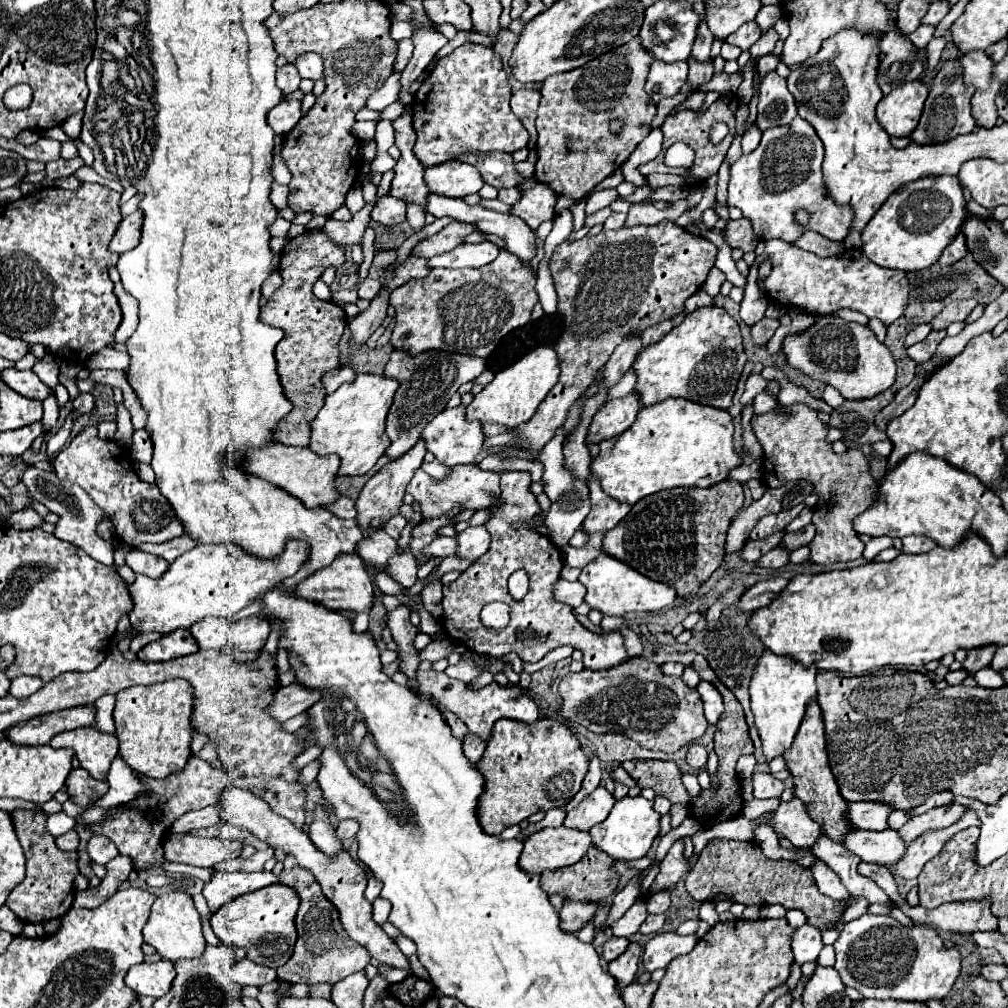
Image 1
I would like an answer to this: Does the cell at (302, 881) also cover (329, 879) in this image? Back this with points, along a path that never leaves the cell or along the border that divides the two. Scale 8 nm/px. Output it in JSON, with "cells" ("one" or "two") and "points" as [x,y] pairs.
{"cells":"two","points":[[287,855],[293,855],[299,866],[303,866],[303,868],[313,873],[313,876],[315,876],[322,888],[323,894],[339,911],[339,918]]}

